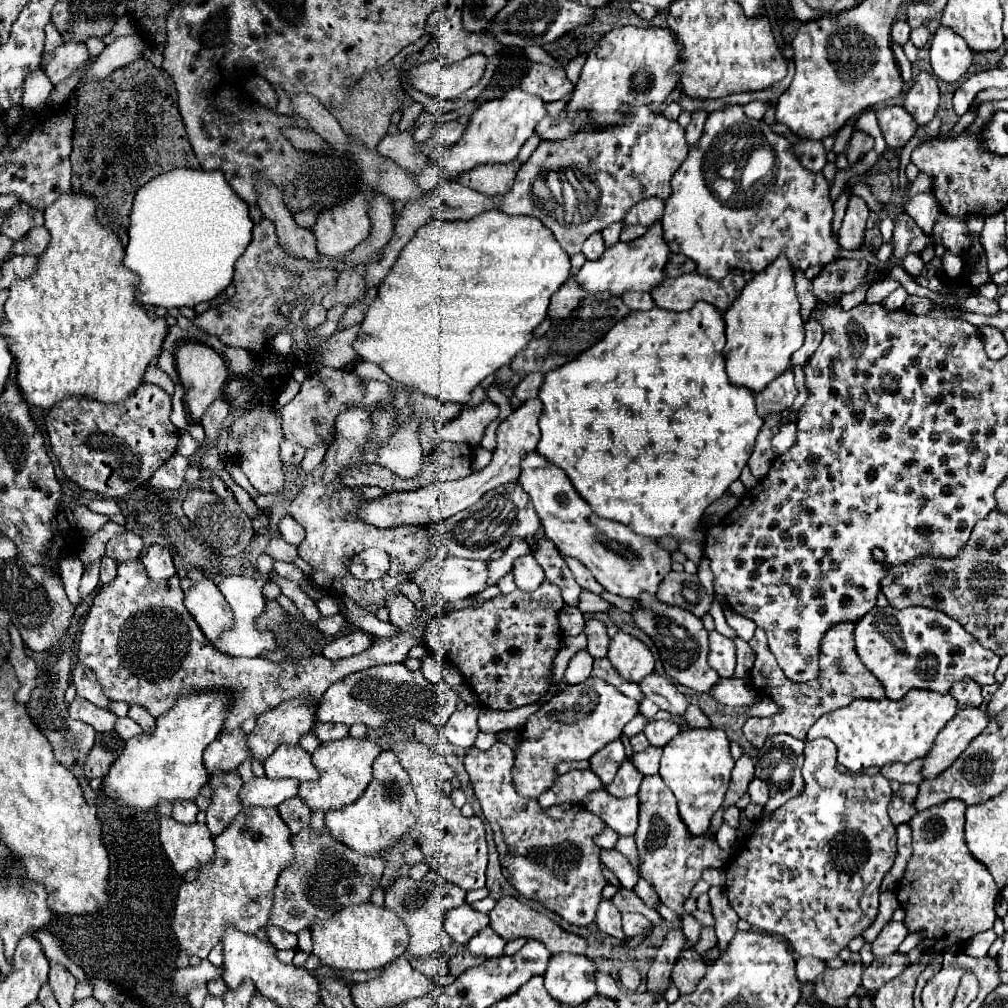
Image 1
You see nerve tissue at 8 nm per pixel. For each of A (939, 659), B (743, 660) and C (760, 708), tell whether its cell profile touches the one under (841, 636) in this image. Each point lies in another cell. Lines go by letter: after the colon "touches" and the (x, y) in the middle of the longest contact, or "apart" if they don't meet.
A: touches (864, 664)
B: touches (754, 660)
C: touches (773, 702)

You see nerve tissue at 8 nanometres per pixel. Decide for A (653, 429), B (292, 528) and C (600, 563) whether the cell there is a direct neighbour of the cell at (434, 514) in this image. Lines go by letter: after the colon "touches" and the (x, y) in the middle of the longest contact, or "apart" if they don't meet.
A: touches (538, 421)
B: apart
C: touches (521, 465)

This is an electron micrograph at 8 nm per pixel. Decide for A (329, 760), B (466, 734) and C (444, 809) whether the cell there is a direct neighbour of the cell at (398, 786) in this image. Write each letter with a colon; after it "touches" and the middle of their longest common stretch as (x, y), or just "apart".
A: touches (363, 791)
B: apart
C: touches (406, 771)

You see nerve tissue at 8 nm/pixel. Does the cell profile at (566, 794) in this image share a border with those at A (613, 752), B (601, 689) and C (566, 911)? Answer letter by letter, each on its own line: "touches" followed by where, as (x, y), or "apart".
A: touches (596, 775)
B: touches (550, 786)
C: touches (556, 805)

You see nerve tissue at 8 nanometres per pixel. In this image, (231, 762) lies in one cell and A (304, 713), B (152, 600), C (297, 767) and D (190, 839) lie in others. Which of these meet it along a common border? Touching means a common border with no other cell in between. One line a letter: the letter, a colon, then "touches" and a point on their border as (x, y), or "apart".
A: touches (247, 745)
B: touches (230, 732)
C: apart
D: apart

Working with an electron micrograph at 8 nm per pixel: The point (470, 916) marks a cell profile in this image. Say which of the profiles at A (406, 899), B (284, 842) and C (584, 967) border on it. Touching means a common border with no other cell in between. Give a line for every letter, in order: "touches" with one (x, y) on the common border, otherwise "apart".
A: touches (445, 923)
B: apart
C: apart

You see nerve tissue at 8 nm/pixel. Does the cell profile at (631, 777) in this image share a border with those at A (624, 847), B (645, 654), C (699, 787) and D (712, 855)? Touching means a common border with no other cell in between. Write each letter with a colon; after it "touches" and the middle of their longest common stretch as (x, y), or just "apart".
A: apart
B: apart
C: apart
D: touches (639, 785)

